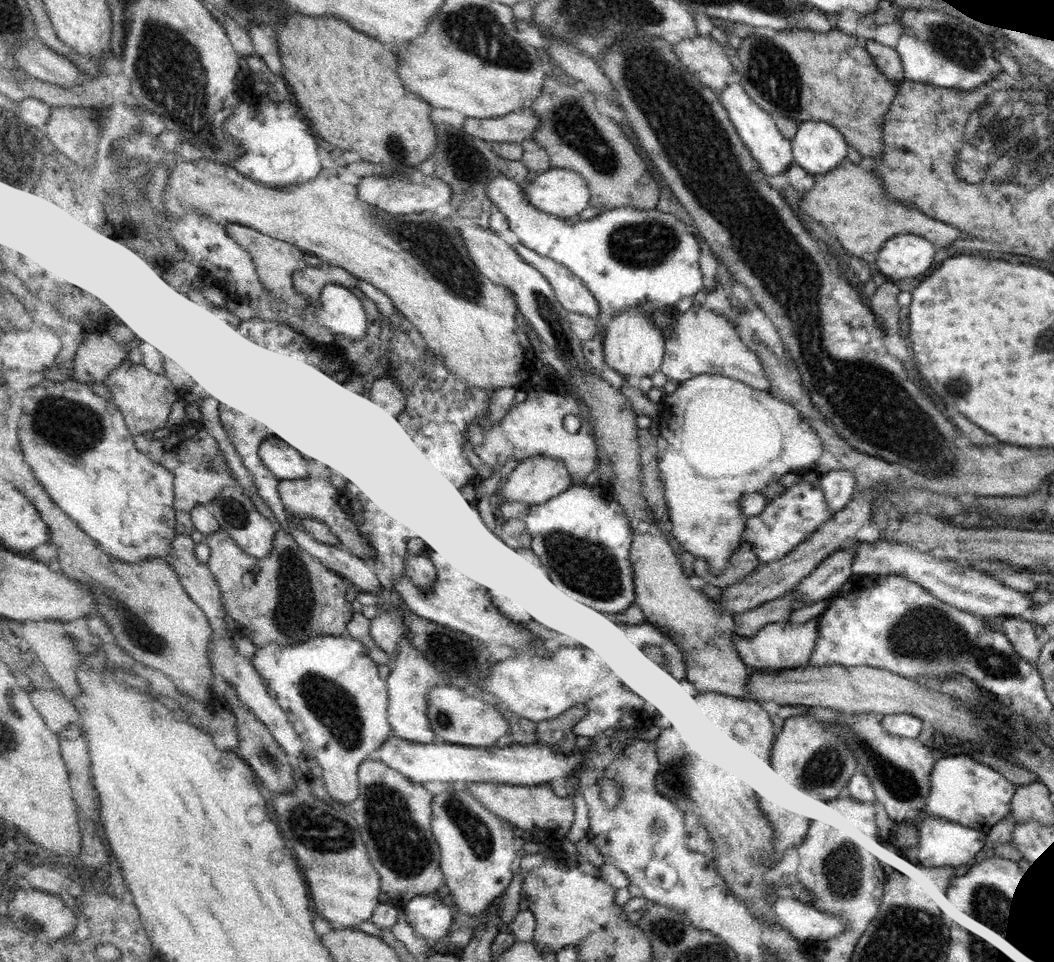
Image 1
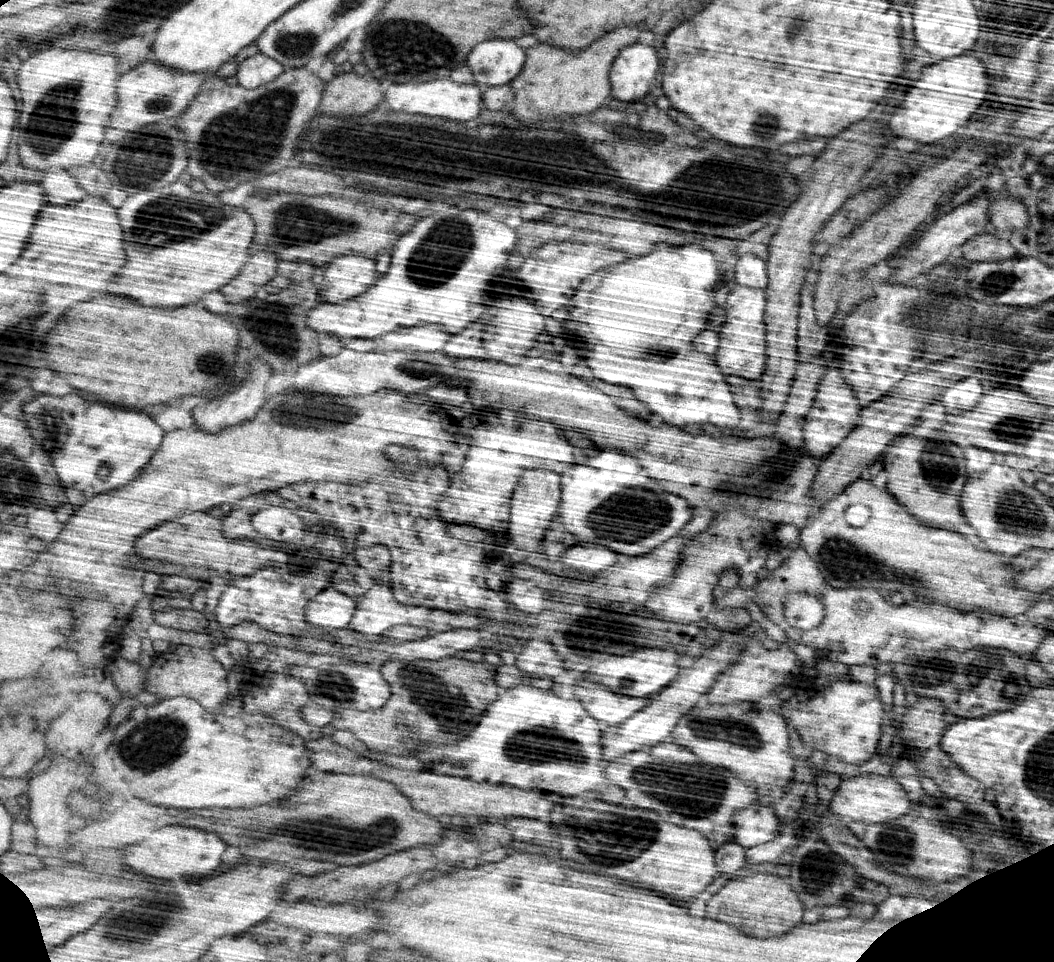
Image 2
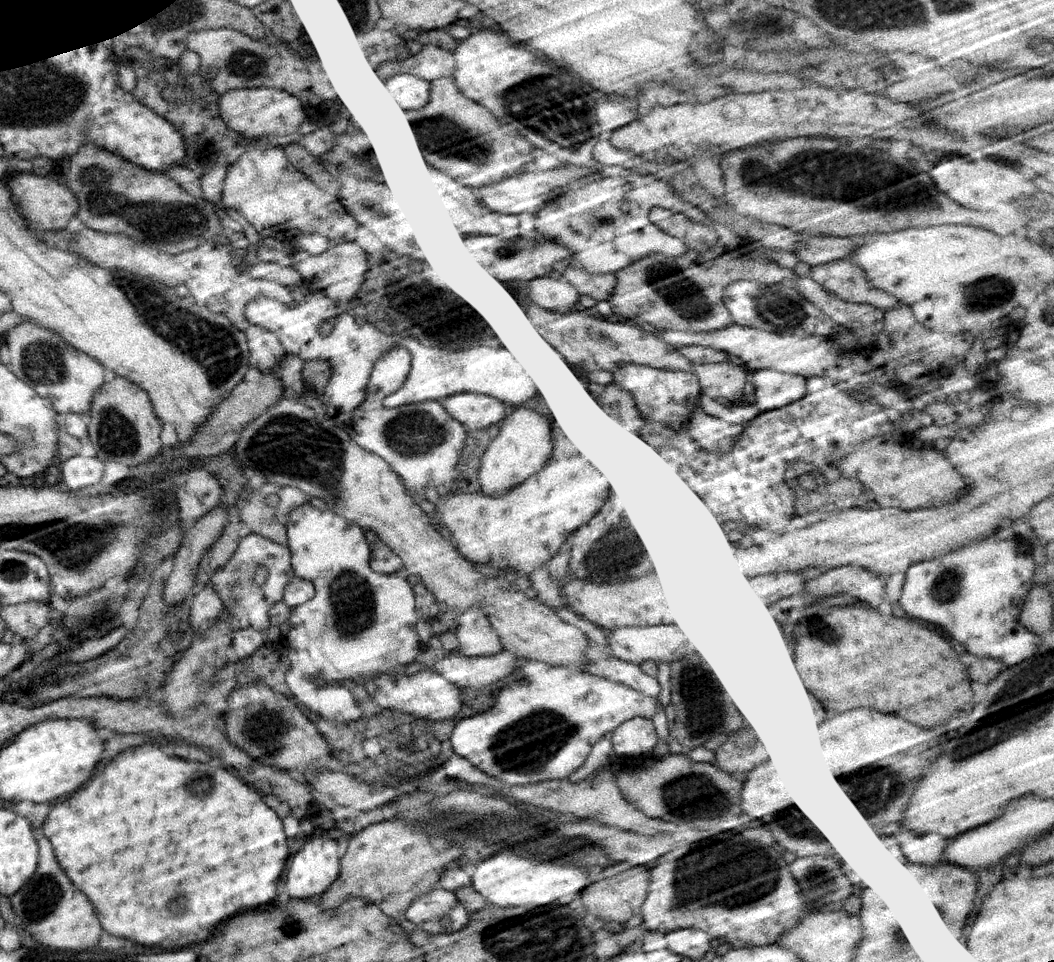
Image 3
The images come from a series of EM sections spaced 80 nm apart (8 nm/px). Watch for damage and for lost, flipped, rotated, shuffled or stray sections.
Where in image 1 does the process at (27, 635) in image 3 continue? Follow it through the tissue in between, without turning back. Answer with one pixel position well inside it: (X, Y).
(1021, 634)

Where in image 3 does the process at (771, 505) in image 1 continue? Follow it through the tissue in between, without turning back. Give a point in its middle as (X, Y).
(247, 604)

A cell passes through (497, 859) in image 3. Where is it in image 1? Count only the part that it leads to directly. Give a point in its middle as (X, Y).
(772, 148)

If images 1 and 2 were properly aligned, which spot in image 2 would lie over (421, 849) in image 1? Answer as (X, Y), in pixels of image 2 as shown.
(710, 784)

